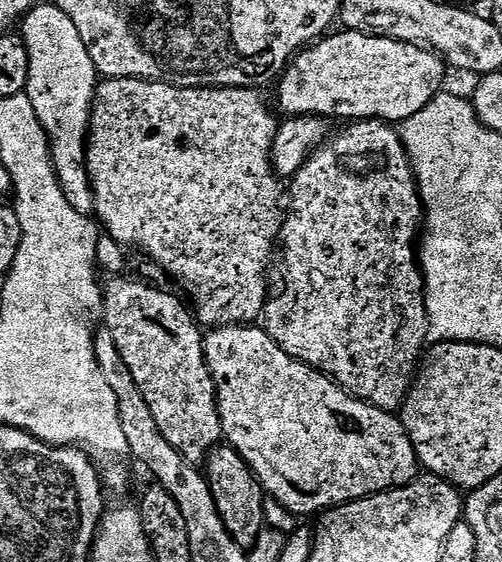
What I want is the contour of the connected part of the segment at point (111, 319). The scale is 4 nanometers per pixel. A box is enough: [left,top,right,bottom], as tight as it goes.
[100,274,223,465]

